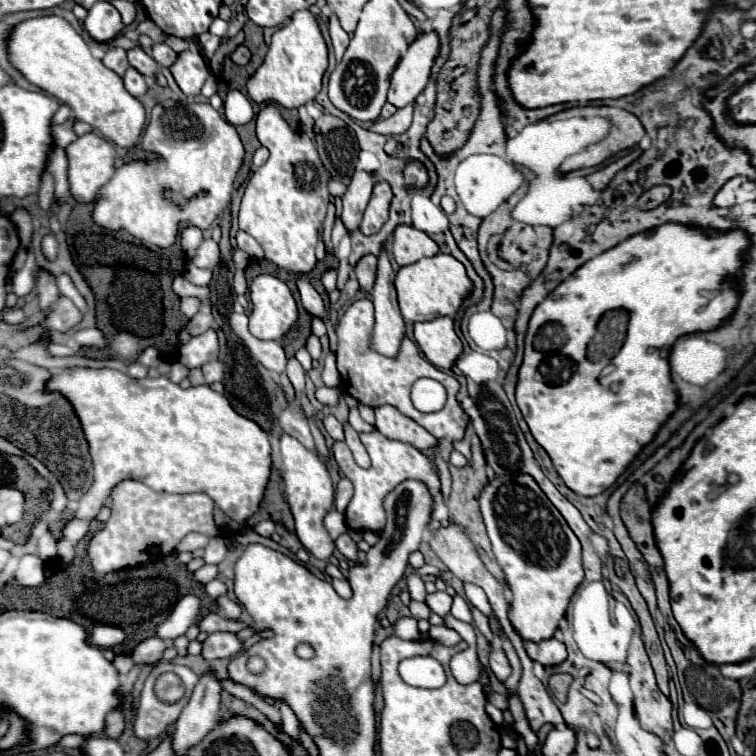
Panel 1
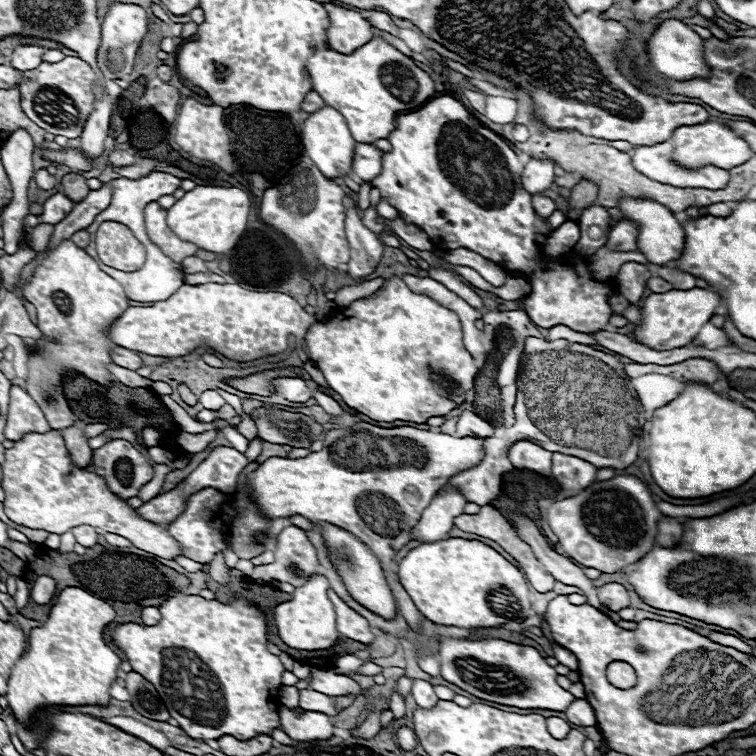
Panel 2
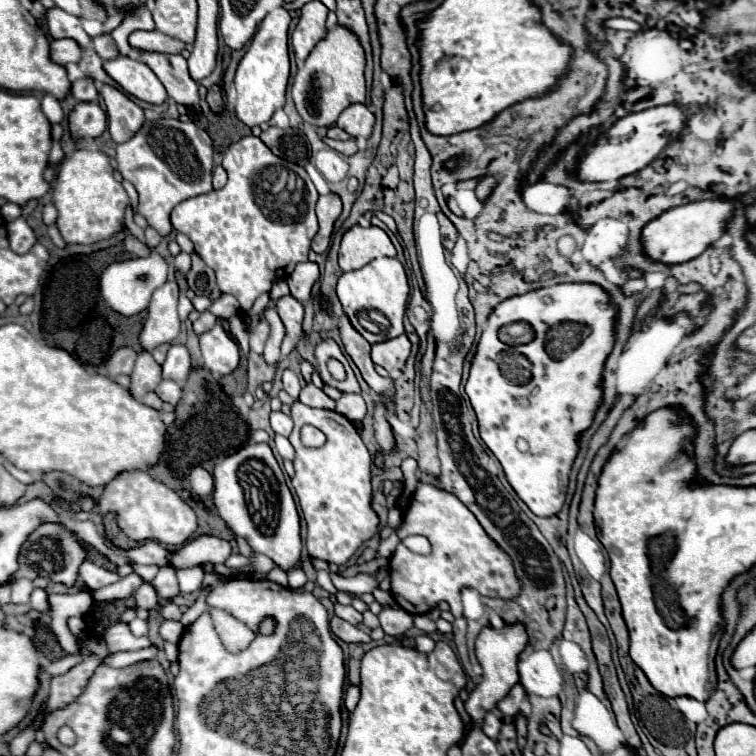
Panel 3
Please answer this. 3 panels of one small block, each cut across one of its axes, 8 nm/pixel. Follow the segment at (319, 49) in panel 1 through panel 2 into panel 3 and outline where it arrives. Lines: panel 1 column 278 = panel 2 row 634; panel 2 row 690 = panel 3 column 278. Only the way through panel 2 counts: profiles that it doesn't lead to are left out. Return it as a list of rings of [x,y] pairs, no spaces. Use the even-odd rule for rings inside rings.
[[[276,8],[266,14],[260,22],[244,58],[238,64],[234,84],[236,84],[236,116],[246,126],[258,126],[268,122],[272,114],[286,102],[286,84],[290,76],[290,58],[288,58],[288,26],[290,14],[284,8]]]

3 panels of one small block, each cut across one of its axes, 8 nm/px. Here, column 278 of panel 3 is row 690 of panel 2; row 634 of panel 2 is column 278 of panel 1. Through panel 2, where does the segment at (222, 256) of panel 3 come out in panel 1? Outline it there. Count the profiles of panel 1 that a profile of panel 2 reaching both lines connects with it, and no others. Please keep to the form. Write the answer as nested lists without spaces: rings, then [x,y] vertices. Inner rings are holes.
[[[266,104],[256,114],[256,138],[268,148],[270,156],[246,182],[238,210],[238,228],[262,246],[266,260],[294,274],[310,272],[316,266],[314,248],[330,204],[328,174],[310,136],[294,132],[272,104]]]

